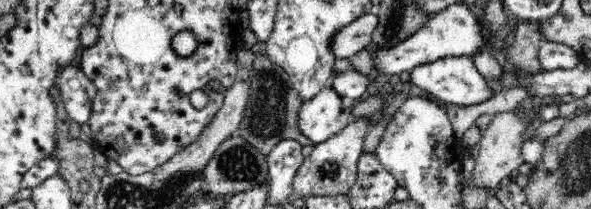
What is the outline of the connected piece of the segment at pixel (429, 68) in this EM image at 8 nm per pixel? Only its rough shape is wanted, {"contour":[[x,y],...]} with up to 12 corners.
{"contour":[[470,56],[420,64],[408,82],[445,103],[493,95]]}

